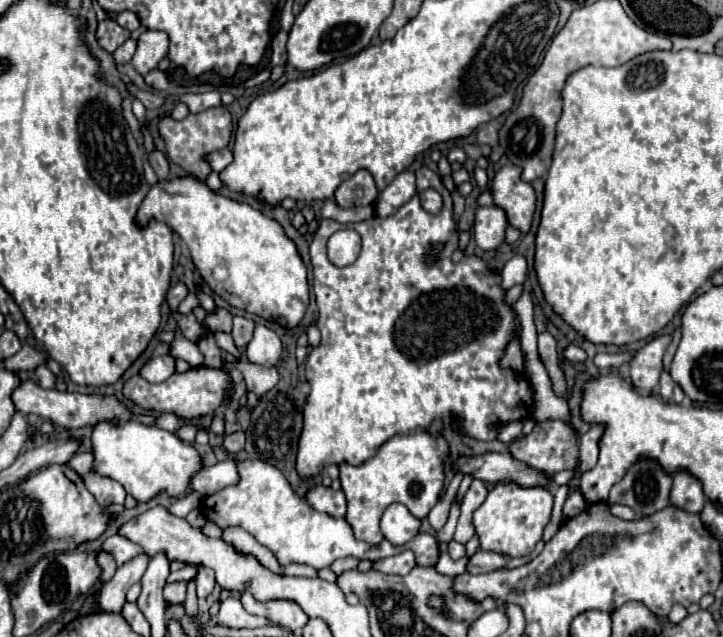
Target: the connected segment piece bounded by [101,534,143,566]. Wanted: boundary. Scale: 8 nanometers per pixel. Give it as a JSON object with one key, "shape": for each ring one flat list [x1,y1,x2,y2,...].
{"shape":[[119,534,109,536,109,538,101,544,101,550,103,550,103,552,111,552,111,556,115,558,115,562,117,562,119,566,121,566,123,562,131,560,135,554,141,554,141,552,143,552,143,548,141,548,139,544,127,540,127,538,119,536]]}

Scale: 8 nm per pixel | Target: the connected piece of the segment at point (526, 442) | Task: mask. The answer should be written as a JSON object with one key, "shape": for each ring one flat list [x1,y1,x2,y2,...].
{"shape":[[545,420,545,422,535,422,533,432,529,436,517,438,511,446,509,452,519,458,521,462,527,462,529,466,535,466,539,470,545,470,549,474,567,470,567,468,577,468,579,462,579,440,577,434,569,424,563,420]]}

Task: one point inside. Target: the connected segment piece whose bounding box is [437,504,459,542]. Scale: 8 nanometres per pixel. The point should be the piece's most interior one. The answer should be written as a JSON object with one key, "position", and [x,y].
{"position":[445,534]}

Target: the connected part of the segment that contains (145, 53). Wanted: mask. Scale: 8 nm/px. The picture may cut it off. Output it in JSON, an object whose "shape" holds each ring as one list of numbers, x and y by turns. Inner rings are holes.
{"shape":[[145,30,137,38,137,50,135,50,135,56,131,60,133,68,141,76,145,76,147,72,155,70,159,66,159,62,165,58,167,46,169,46,167,34,155,32,155,30]]}

